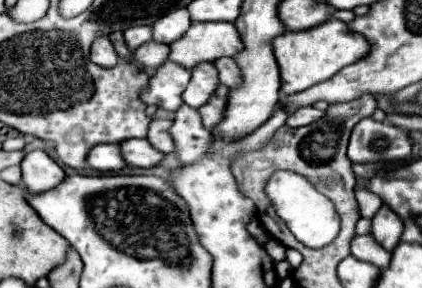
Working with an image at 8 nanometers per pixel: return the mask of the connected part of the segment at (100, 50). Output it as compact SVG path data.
M99 37L93 47L91 47L91 61L103 69L111 69L117 65L119 55L115 53L113 43L109 41L109 37Z

